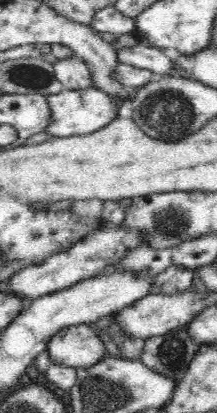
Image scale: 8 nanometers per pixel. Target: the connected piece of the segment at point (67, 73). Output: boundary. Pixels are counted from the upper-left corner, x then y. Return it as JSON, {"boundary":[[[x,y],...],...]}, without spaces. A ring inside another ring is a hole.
{"boundary":[[[77,57],[54,60],[54,75],[64,89],[81,90],[93,86],[93,79],[85,62]]]}

